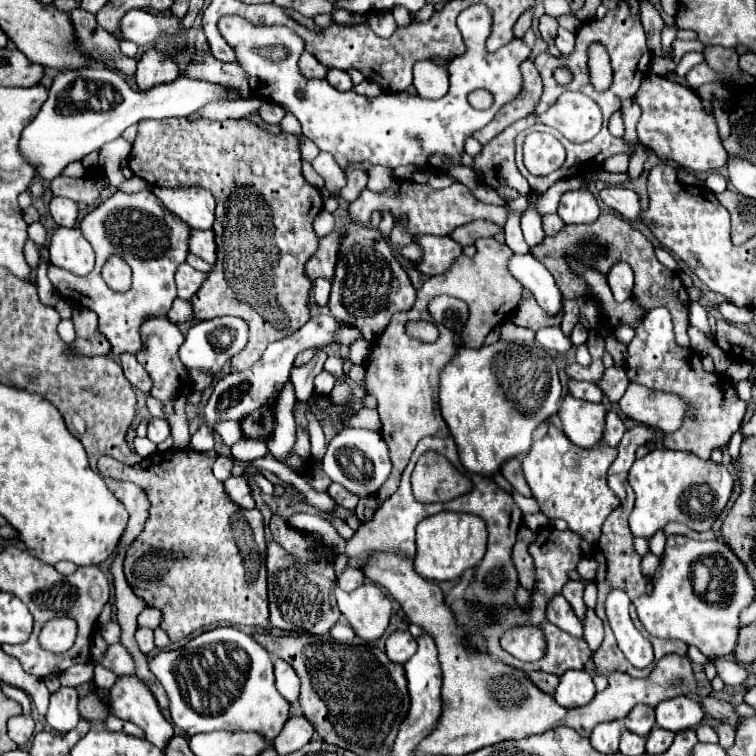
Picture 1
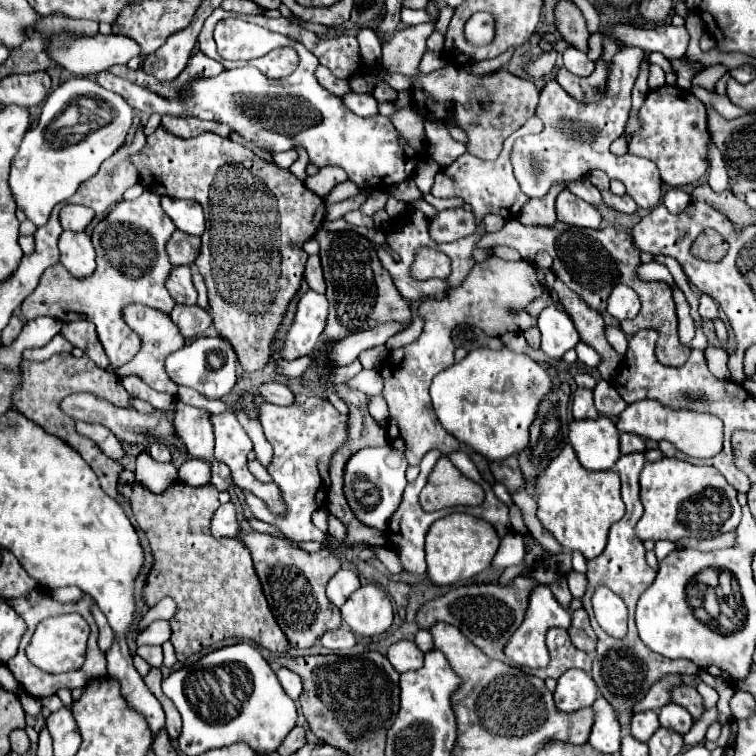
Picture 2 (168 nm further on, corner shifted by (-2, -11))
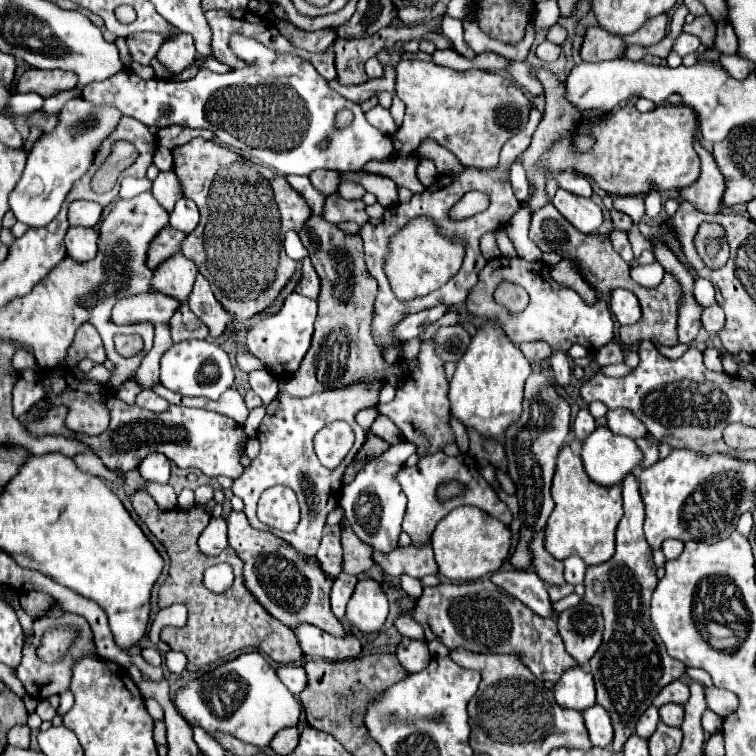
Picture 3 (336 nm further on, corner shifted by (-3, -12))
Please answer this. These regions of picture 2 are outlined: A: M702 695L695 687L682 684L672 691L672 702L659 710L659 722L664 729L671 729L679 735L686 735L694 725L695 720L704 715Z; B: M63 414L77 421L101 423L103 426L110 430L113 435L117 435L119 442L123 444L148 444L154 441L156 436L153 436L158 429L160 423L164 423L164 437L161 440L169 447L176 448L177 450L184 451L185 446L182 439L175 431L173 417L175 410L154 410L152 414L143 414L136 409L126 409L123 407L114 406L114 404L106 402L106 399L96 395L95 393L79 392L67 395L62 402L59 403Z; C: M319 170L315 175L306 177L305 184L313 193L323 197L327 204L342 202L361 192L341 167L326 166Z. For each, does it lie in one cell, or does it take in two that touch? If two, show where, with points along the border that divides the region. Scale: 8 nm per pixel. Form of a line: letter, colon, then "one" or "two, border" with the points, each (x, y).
A: two, border (672, 702), (682, 706), (694, 720)
B: one
C: two, border (348, 179), (338, 182), (323, 198)

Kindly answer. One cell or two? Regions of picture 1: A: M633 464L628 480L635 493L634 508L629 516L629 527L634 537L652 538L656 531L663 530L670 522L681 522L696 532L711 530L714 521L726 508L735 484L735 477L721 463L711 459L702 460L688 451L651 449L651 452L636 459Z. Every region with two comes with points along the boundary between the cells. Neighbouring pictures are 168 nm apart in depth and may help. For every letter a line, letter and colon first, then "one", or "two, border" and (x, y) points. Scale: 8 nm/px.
A: one

